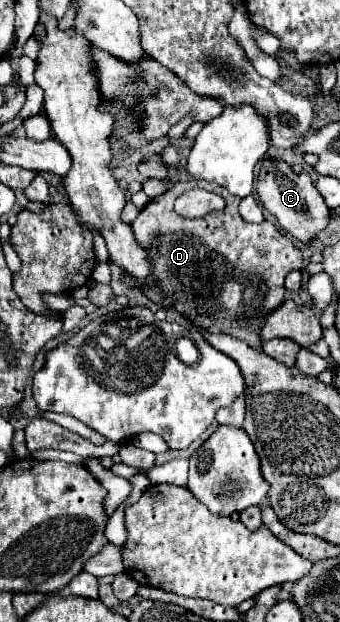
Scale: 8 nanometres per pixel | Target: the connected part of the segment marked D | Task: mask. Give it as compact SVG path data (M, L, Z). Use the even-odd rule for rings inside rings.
M193 179L177 181L171 185L169 191L151 199L145 205L145 209L139 213L139 217L131 223L131 227L135 229L137 241L143 247L151 249L153 277L165 289L165 293L171 293L171 297L175 297L175 309L179 309L179 313L185 319L195 319L197 327L223 329L225 333L231 333L233 337L239 337L241 341L247 341L255 349L261 349L259 329L261 329L263 317L267 317L267 313L283 301L285 277L287 273L295 269L303 269L303 255L293 245L291 237L283 235L275 227L275 223L263 221L255 225L255 223L243 221L243 217L239 215L239 201L241 201L239 197L231 195L227 189L211 181L193 181ZM195 187L223 195L223 199L227 201L227 207L223 211L211 211L201 219L187 219L187 217L177 215L173 209L175 199L187 189L195 189Z

